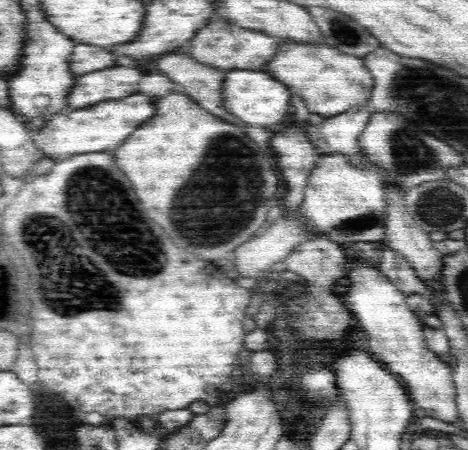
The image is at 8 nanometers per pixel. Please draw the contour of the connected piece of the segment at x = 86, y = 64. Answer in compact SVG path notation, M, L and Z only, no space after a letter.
M75 45L70 59L70 70L77 75L83 75L87 71L99 71L103 67L113 67L117 57L115 57L115 52L109 53L103 47Z

